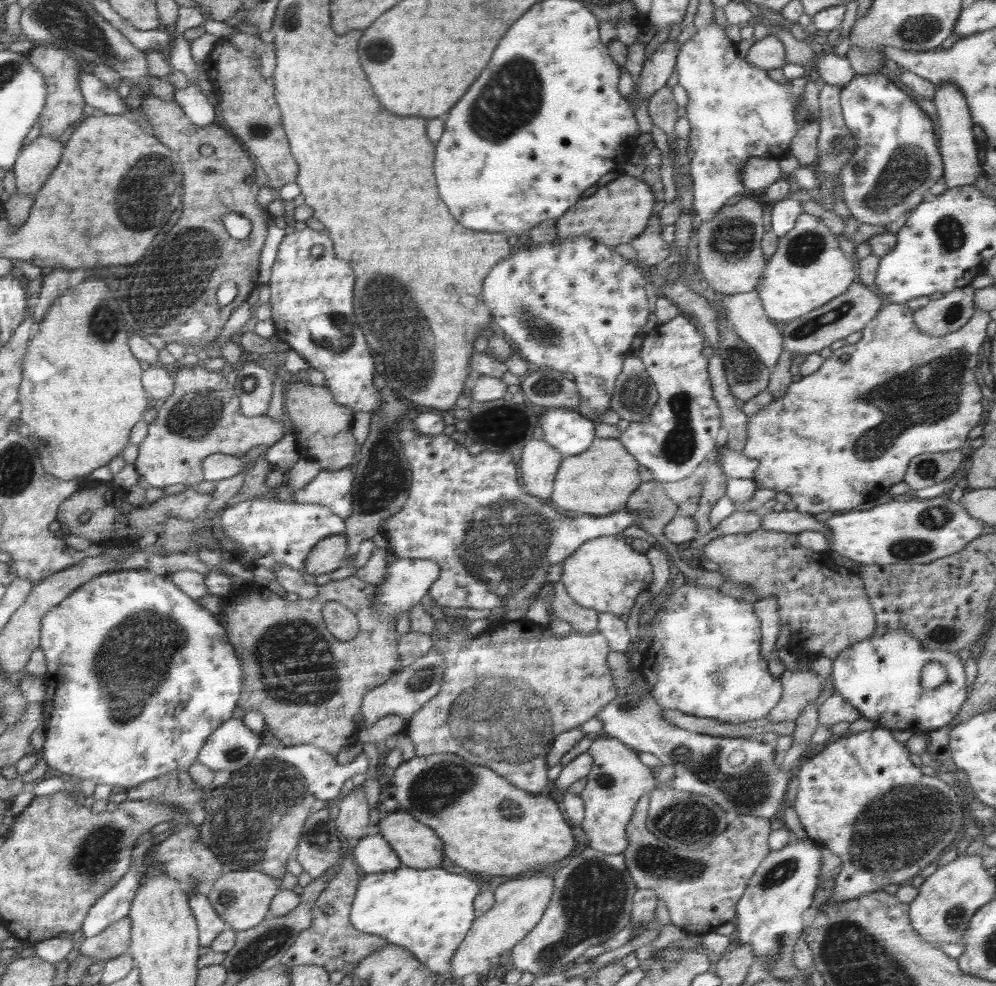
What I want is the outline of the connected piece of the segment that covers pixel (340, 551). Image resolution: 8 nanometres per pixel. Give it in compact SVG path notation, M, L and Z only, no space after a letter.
M344 534L322 539L310 552L302 572L306 571L317 577L336 570L336 566L340 566L340 562L346 558L346 548L348 547L349 541Z

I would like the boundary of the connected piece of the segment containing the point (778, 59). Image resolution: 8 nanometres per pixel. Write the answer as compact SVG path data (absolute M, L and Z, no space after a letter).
M774 35L757 40L745 57L751 65L758 66L759 69L765 71L782 69L787 64L784 45Z

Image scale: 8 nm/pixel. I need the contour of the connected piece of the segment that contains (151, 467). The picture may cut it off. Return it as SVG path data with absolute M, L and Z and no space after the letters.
M202 363L182 368L176 374L173 383L175 386L173 393L160 407L155 420L148 425L148 434L139 444L138 456L134 462L139 478L148 483L147 487L164 489L170 484L185 484L188 489L194 489L204 479L202 462L206 457L214 453L241 457L260 445L273 449L286 431L283 423L274 421L266 414L250 417L242 413L239 394L236 393L232 378L226 378L218 372L208 372Z

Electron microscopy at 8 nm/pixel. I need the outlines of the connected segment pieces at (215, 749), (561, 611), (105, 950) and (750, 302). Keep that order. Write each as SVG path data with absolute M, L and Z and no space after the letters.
M230 719L214 730L198 754L197 762L204 764L211 771L229 771L244 769L250 764L260 746L260 738L248 730L242 720Z
M554 582L554 589L550 595L550 612L558 619L568 622L574 630L581 631L582 634L592 634L598 630L599 612L577 603L562 582Z
M126 915L93 937L85 937L78 945L79 954L104 961L128 952L132 942L132 919Z
M758 290L725 295L718 302L736 333L761 355L762 362L774 370L782 354L780 325L768 318L763 310Z

